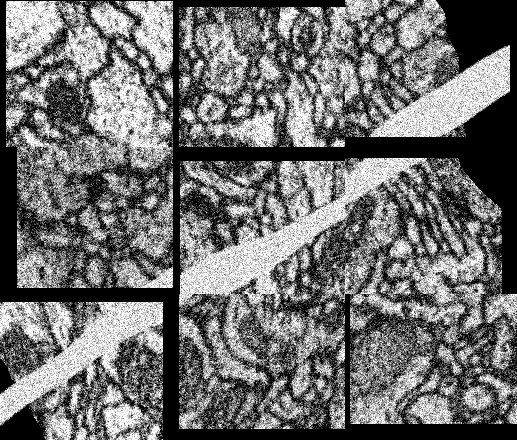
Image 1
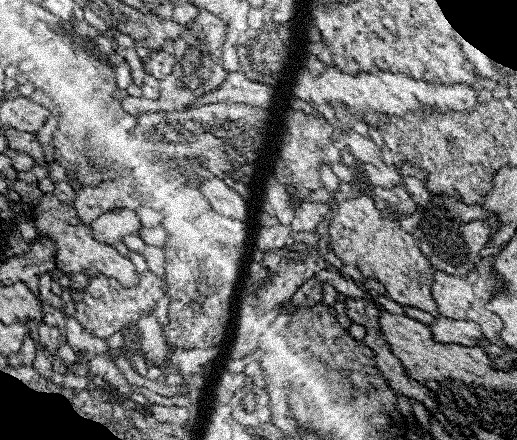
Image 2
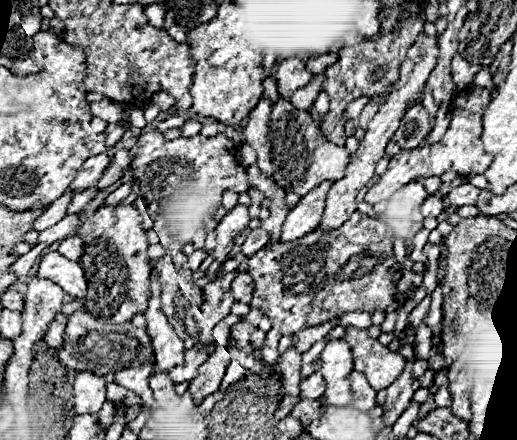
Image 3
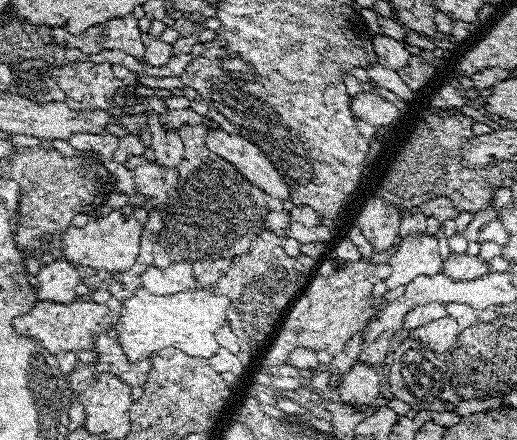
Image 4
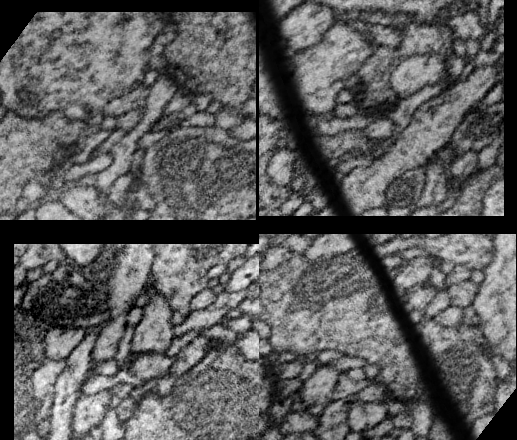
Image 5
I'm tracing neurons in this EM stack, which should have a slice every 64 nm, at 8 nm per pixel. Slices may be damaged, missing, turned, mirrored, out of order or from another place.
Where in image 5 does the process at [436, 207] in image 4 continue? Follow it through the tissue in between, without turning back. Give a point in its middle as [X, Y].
[192, 352]

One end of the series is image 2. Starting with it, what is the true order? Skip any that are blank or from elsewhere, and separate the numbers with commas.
2, 1, 3, 5, 4

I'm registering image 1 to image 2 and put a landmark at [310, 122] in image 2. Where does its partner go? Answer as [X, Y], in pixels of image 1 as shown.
[140, 234]

